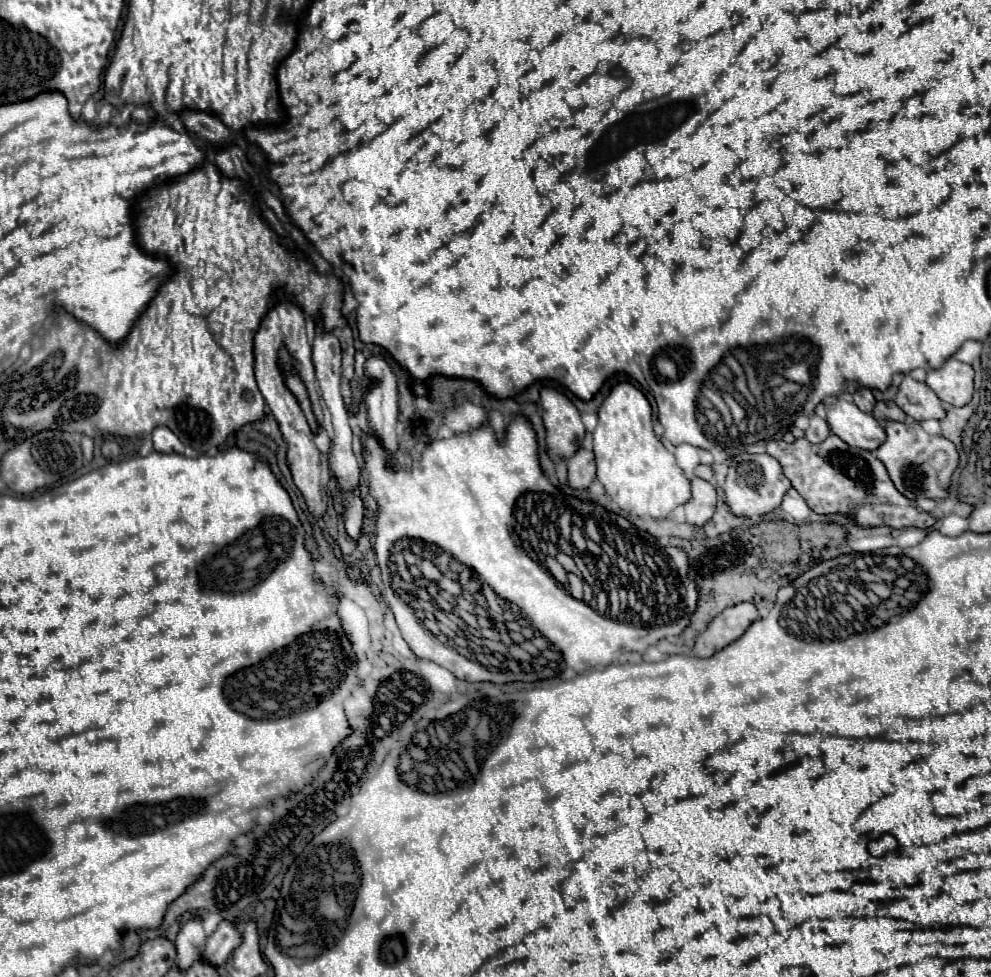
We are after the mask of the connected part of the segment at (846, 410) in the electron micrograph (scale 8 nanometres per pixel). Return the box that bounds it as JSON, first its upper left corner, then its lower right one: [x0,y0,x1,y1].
[823,398,883,452]

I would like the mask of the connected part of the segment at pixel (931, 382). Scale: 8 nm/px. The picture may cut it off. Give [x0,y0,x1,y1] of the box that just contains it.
[925,358,973,406]

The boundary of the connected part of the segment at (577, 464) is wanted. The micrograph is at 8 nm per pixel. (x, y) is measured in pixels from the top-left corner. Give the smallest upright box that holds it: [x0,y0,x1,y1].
[567,444,595,490]

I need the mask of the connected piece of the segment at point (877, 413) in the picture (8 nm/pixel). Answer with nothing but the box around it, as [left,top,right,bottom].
[873,402,907,422]

